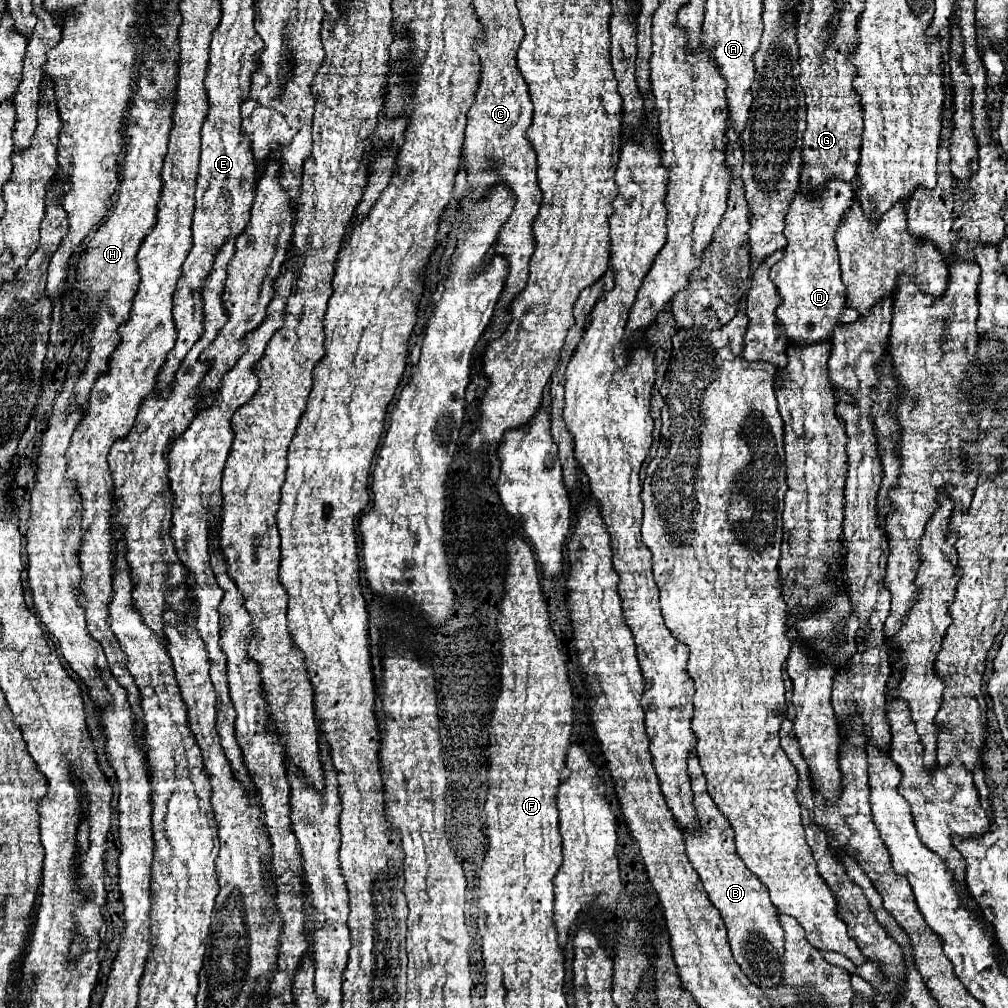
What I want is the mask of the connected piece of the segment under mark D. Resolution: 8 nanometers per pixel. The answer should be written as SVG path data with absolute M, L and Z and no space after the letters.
M832 180L826 186L826 190L820 194L796 192L790 212L786 214L784 234L788 238L788 246L784 250L784 258L770 268L770 280L776 284L778 294L782 298L782 304L776 308L776 318L780 320L784 328L784 336L788 344L792 346L832 340L832 332L838 326L848 326L858 320L858 312L852 308L846 308L846 302L844 302L846 288L840 280L840 262L838 262L838 252L836 252L836 242L834 242L834 234L838 232L838 226L842 224L846 212L850 210L852 200L854 200L854 186L850 182Z

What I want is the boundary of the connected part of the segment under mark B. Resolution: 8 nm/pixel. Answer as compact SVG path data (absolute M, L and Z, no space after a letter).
M692 754L688 760L688 774L694 790L694 806L702 824L702 834L684 832L686 852L704 882L712 904L720 910L722 920L728 928L728 942L734 959L742 971L756 986L774 988L782 978L782 956L784 956L784 930L778 924L778 908L768 896L768 888L746 868L742 858L734 850L734 830L718 806L706 792L706 778L698 764L698 756Z

